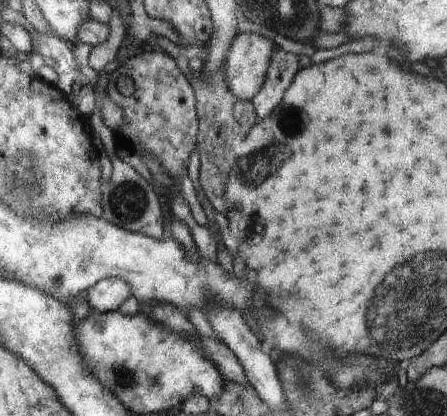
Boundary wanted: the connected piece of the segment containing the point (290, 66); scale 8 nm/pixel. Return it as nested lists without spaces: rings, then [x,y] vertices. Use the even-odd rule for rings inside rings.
[[[282,49],[274,52],[265,84],[252,100],[259,121],[278,107],[287,87],[293,82],[298,66],[299,57],[295,53],[286,53]]]

